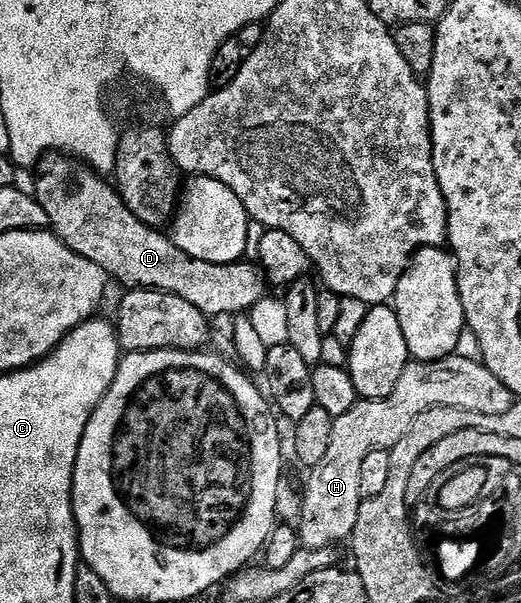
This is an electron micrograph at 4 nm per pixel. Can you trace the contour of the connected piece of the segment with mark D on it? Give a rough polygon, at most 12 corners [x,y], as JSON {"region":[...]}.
{"region":[[48,152],[34,169],[50,231],[124,289],[208,318],[265,299],[251,262],[190,257],[118,187]]}

